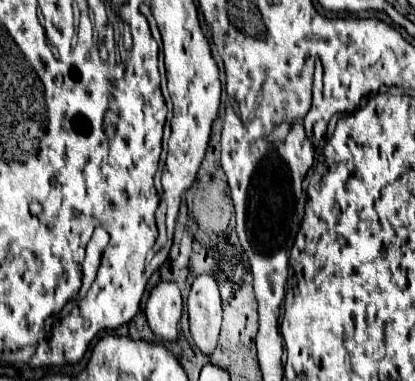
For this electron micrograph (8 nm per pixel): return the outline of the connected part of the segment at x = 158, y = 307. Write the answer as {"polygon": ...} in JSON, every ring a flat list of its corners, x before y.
{"polygon":[[159,283,145,305,147,323,151,331,167,343,173,343,179,335,179,321,183,313,183,299,175,283]]}

